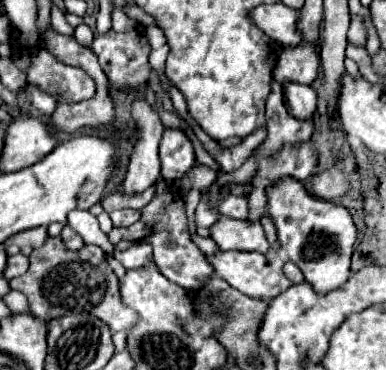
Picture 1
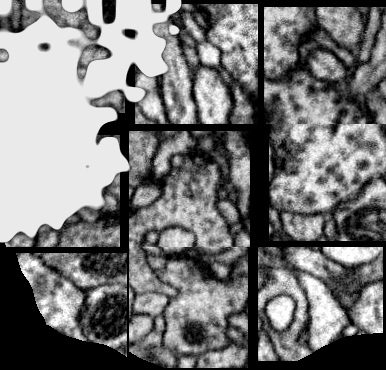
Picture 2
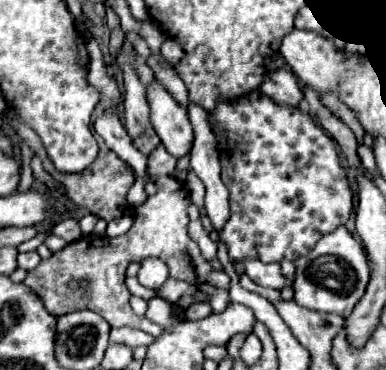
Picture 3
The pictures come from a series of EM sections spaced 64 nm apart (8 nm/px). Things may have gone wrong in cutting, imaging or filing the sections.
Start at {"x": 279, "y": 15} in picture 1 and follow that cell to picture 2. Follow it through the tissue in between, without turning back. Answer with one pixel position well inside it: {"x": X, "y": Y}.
{"x": 344, "y": 23}

